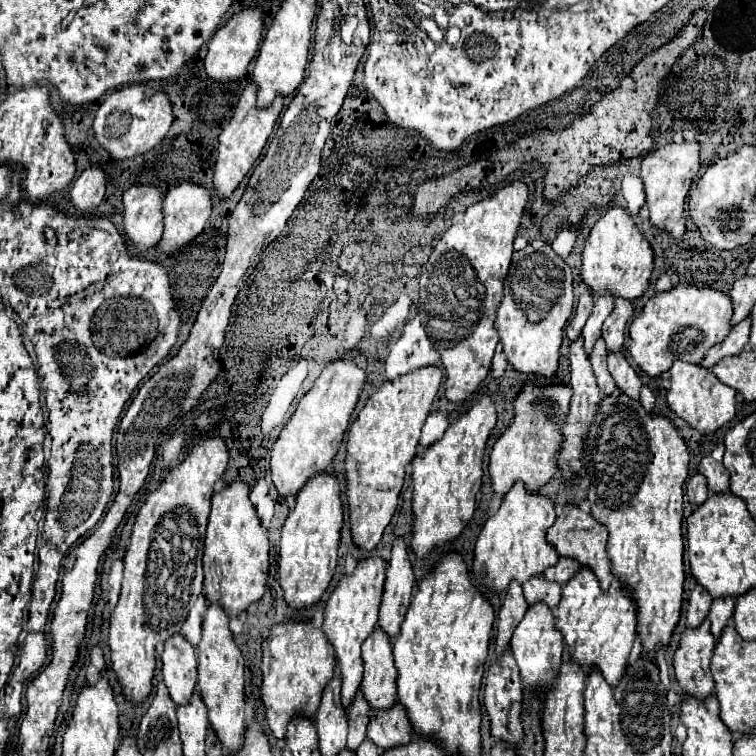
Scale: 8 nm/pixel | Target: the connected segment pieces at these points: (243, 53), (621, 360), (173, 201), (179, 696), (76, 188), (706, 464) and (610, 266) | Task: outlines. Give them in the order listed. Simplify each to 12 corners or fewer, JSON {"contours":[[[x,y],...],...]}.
{"contours":[[[263,9],[235,13],[209,41],[213,81],[243,77],[259,49]],[[609,355],[607,365],[617,387],[639,399],[641,379],[625,355]],[[175,185],[163,201],[157,249],[171,255],[193,241],[211,215],[211,191]],[[181,635],[163,647],[163,681],[175,705],[197,687],[195,647]],[[95,165],[77,177],[71,201],[81,213],[105,195],[105,173]],[[711,455],[701,459],[699,473],[709,491],[729,491],[729,471]],[[609,209],[589,233],[581,279],[593,295],[647,291],[653,251],[631,215]]]}

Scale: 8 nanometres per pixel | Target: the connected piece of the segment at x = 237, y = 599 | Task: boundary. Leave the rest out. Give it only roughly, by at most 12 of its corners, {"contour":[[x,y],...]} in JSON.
{"contour":[[245,483],[213,495],[209,605],[239,617],[265,593],[269,535]]}

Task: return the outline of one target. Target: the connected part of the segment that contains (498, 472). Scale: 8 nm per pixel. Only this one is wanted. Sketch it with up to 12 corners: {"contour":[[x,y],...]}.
{"contour":[[525,385],[489,455],[493,493],[557,473],[571,387]]}

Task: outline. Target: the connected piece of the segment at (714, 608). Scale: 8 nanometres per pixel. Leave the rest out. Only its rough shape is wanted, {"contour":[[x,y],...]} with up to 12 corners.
{"contour":[[733,599],[711,603],[711,633],[719,639],[723,627],[729,625]]}

